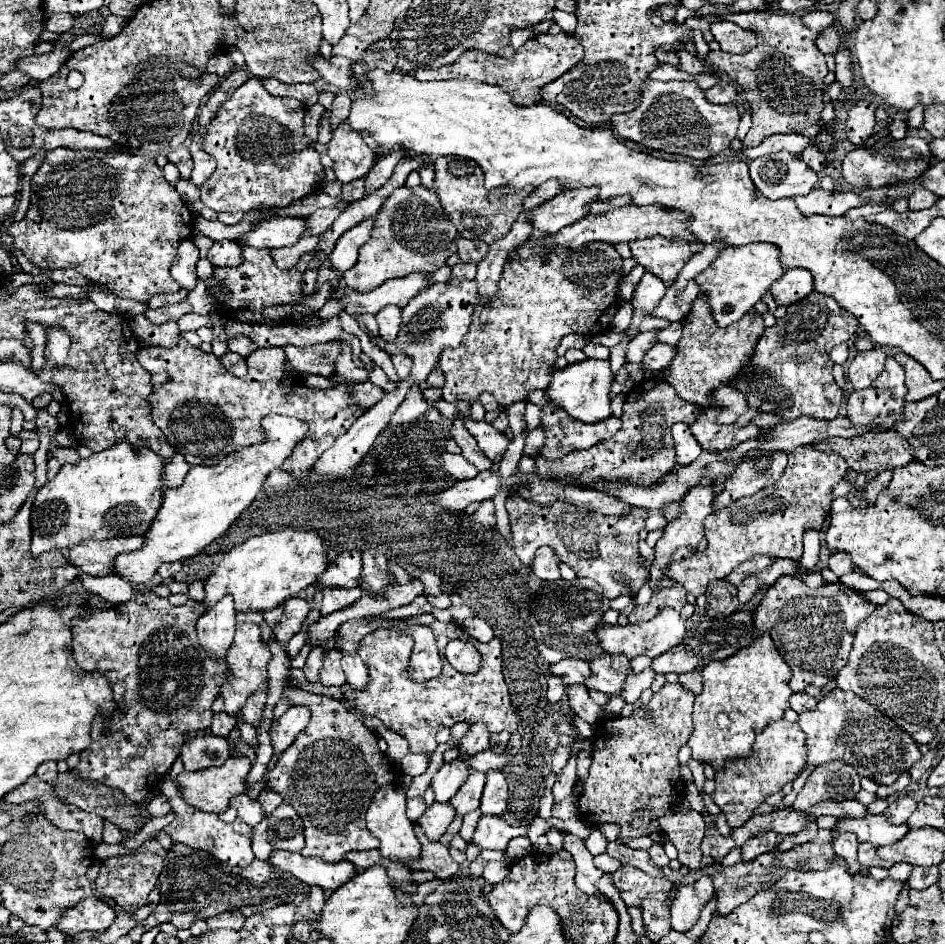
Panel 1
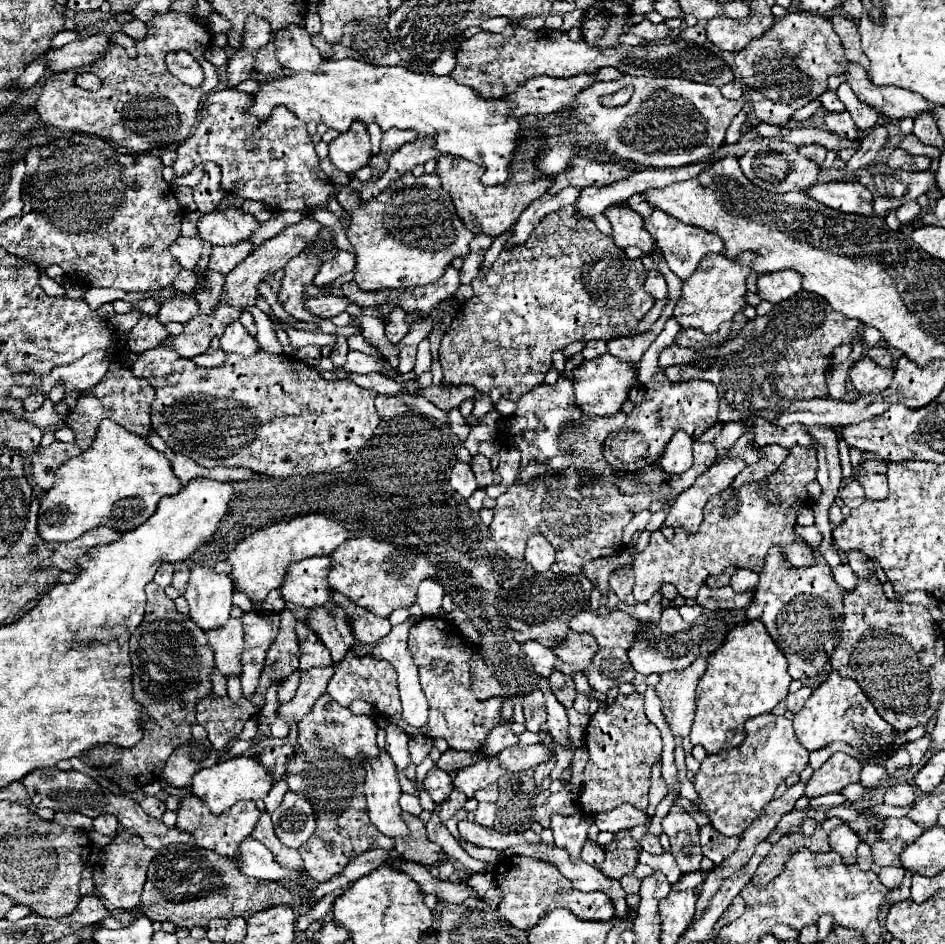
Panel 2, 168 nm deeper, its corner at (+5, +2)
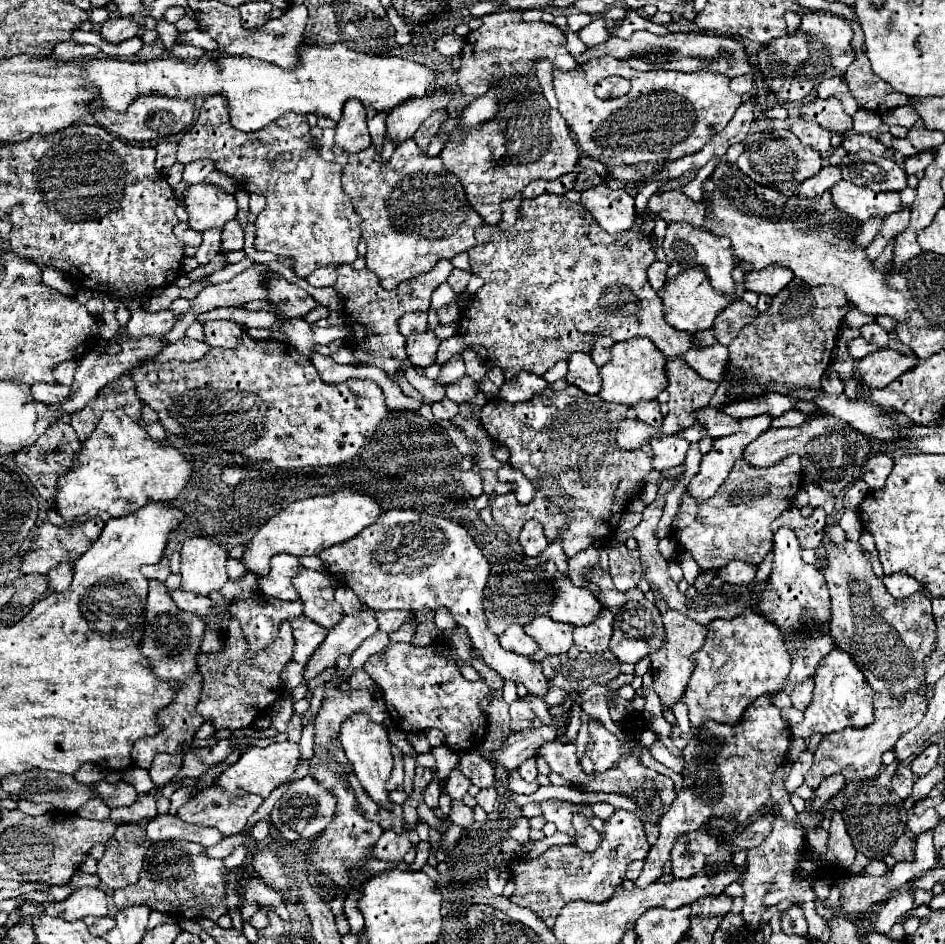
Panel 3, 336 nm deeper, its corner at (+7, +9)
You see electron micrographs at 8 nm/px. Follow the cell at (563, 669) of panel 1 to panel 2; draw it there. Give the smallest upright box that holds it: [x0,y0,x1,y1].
[520,641,556,677]

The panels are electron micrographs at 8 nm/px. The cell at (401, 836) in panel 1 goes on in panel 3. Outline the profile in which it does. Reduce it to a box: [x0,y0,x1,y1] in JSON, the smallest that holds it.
[340,714,392,810]

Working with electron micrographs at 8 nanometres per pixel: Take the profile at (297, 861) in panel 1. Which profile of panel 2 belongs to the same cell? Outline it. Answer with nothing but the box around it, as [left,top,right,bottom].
[234,837,306,881]

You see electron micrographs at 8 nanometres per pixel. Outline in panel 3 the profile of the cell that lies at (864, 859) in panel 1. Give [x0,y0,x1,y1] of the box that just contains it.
[888,836,914,860]

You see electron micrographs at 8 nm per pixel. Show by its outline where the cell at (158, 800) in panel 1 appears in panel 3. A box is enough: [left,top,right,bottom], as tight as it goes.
[110,792,156,822]

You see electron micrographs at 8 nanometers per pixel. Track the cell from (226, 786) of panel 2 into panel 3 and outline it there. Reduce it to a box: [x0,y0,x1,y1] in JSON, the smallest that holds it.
[214,742,300,798]

